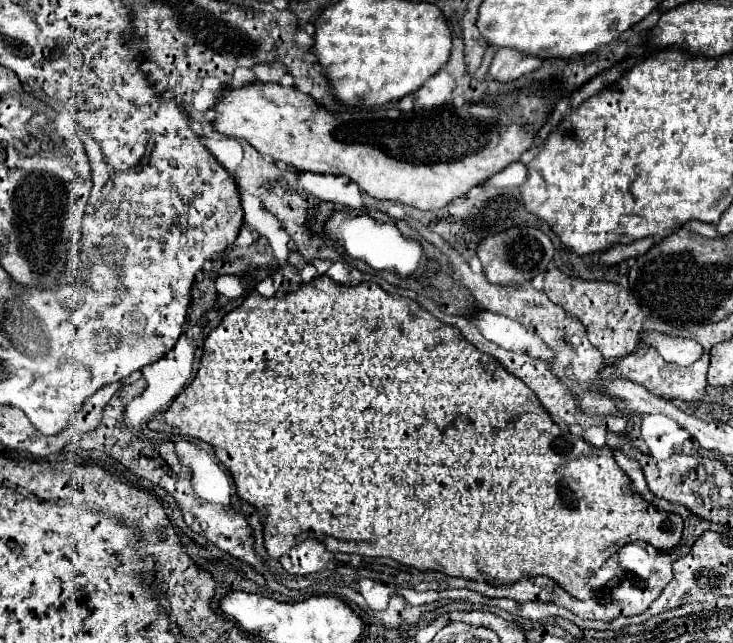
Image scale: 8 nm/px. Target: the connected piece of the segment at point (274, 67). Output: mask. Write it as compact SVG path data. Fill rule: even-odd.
M266 62L266 64L254 64L252 72L260 82L278 82L286 74L286 68L280 62Z

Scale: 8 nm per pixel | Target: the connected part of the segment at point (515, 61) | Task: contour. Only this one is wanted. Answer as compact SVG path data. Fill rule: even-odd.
M498 50L488 68L488 80L508 84L540 68L540 64L538 58L526 58L526 54L514 54L514 50Z

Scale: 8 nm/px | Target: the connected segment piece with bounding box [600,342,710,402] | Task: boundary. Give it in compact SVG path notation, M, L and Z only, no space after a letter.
M640 342L638 348L620 358L618 362L606 366L602 372L600 372L600 386L604 388L606 382L614 380L614 378L628 378L640 386L644 386L648 392L652 392L654 396L662 396L662 398L680 398L680 400L686 400L686 402L700 402L704 396L706 396L706 372L708 372L708 362L710 362L710 354L708 350L704 350L704 354L700 356L698 362L694 362L692 366L688 368L682 368L682 366L674 366L674 364L668 364L664 362L656 348L646 344L646 342Z

